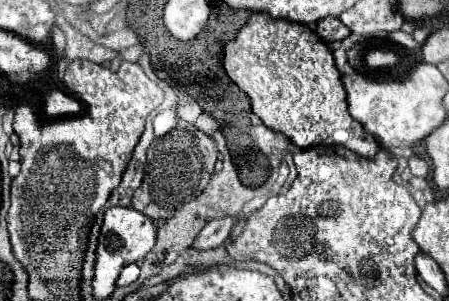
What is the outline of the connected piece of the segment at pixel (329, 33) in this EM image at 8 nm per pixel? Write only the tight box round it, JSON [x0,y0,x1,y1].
[316,17,350,43]

